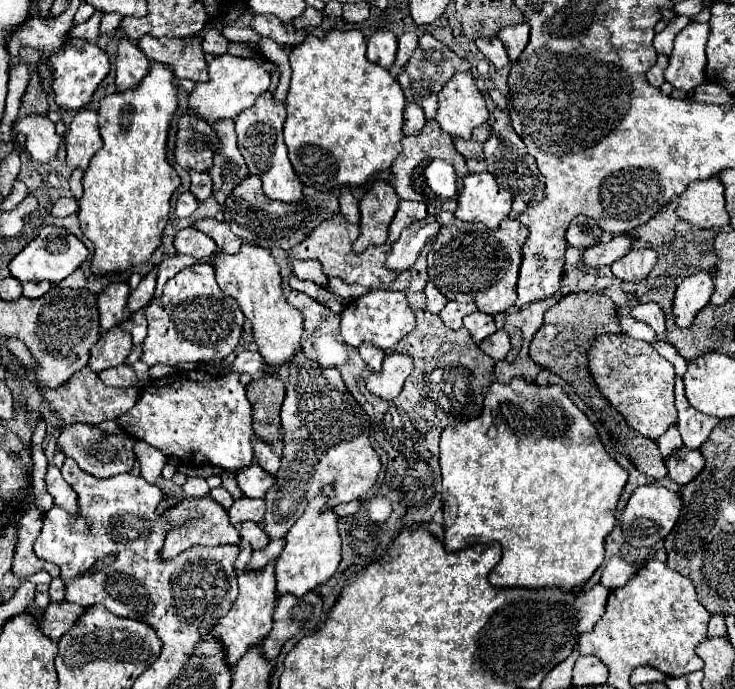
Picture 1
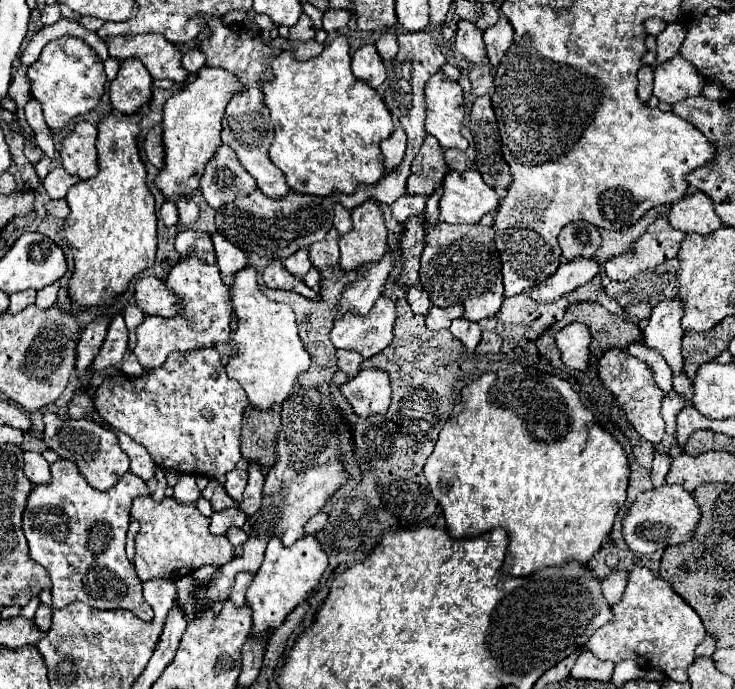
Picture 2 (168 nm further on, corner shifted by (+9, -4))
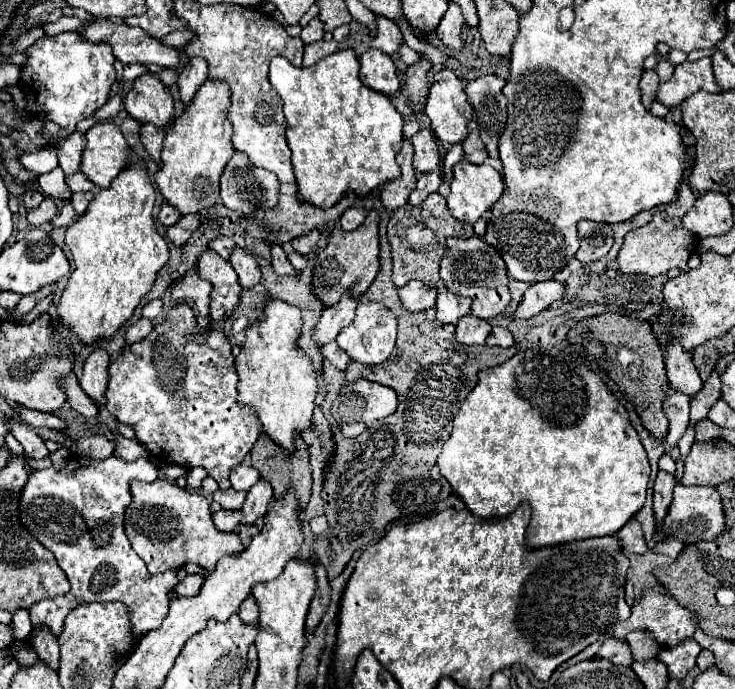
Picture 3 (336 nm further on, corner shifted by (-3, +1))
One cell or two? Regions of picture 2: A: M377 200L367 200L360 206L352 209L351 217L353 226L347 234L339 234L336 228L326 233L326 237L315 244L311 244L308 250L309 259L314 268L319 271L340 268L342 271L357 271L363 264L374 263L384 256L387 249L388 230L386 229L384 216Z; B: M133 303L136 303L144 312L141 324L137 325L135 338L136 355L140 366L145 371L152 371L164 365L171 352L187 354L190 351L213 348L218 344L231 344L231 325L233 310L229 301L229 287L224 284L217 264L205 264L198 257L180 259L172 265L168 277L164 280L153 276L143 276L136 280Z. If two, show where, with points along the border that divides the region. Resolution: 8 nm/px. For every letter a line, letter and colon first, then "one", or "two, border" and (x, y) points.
A: two, border (341, 235), (337, 242), (340, 267)
B: two, border (163, 280), (163, 283), (178, 298), (175, 313), (168, 317), (152, 314), (145, 315)

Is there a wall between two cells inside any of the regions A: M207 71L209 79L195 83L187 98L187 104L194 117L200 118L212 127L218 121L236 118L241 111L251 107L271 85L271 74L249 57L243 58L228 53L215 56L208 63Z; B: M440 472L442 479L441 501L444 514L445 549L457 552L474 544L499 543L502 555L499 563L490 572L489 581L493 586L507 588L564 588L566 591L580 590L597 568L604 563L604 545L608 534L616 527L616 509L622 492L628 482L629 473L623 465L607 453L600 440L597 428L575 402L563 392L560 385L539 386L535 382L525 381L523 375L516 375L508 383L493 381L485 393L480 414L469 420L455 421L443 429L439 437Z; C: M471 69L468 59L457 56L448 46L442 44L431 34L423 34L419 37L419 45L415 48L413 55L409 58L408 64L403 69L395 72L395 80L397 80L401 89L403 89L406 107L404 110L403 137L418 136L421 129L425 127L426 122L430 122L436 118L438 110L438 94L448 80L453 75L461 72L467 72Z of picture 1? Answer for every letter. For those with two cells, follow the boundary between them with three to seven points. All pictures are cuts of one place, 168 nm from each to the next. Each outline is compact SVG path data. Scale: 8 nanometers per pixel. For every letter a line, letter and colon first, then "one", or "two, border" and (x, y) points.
A: one
B: one
C: two, border (407, 104), (409, 102), (415, 103), (422, 110), (426, 121)

